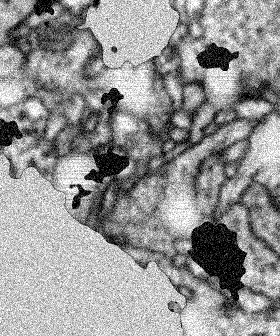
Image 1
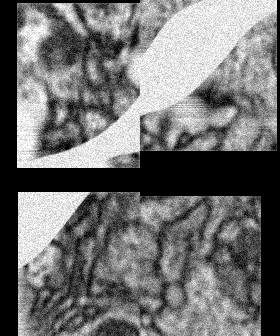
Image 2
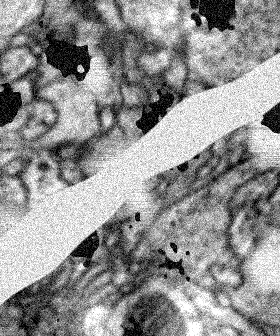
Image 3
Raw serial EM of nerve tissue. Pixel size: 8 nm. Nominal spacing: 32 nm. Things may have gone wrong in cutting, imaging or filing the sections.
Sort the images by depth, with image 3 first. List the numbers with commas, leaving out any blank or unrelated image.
3, 2, 1

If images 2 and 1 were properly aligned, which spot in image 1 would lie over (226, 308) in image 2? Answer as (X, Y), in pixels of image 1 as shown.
(257, 249)

